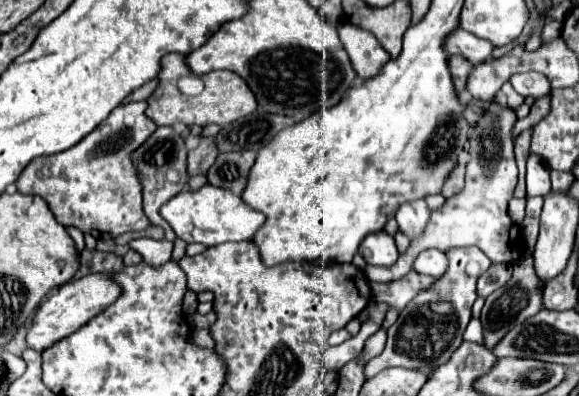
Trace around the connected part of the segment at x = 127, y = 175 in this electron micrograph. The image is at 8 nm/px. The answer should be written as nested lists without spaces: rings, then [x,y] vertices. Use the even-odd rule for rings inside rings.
[[[126,103],[118,105],[90,137],[84,137],[74,149],[66,153],[56,153],[54,157],[38,157],[22,171],[16,187],[20,193],[42,197],[52,209],[54,217],[64,227],[76,227],[82,233],[98,231],[118,237],[130,231],[144,231],[150,221],[142,211],[142,185],[138,169],[130,161],[130,153],[138,149],[156,129],[156,123],[146,117],[146,103]],[[42,167],[50,167],[52,177],[46,181],[38,179]]]

